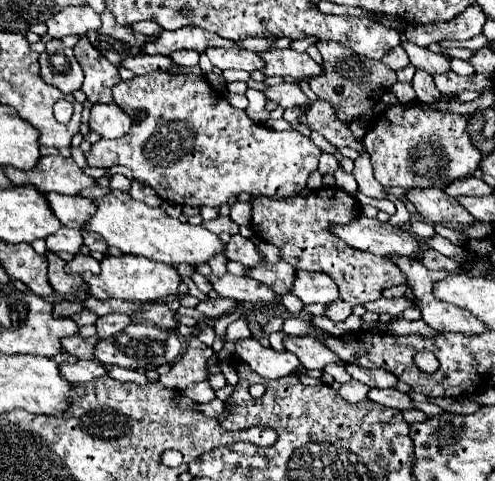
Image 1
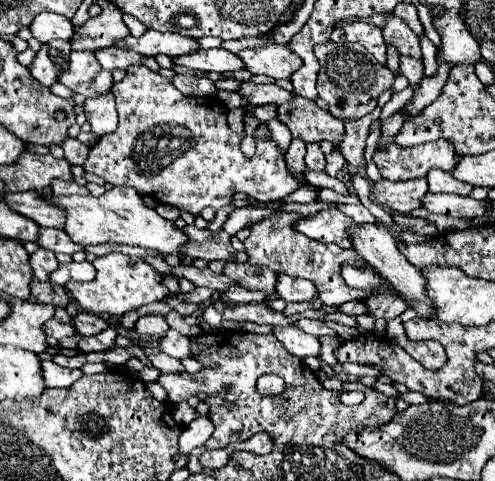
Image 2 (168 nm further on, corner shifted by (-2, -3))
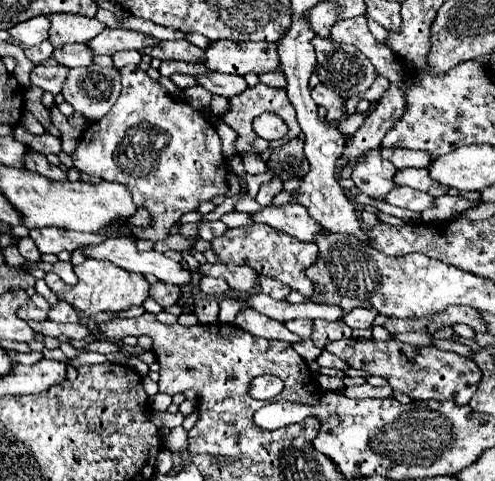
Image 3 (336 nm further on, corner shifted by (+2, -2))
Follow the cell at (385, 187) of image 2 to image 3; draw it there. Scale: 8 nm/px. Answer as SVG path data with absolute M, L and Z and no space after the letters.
M376 147L356 161L356 165L352 167L350 179L362 193L366 193L368 197L380 199L390 189L396 187L396 183L392 181L394 173L396 173L396 167L392 167L392 163L382 159L380 147Z

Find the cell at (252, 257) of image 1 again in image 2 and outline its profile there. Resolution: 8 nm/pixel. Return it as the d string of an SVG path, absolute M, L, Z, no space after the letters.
M194 224L184 226L186 236L190 238L188 244L184 244L186 254L194 258L202 258L206 262L210 260L224 260L224 262L234 262L236 250L230 244L230 236L226 232L212 234L208 230L200 230Z

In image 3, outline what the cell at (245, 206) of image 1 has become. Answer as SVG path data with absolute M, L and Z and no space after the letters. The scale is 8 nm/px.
M200 221L198 223L198 237L200 239L214 239L214 237L220 237L228 227L222 223L222 221Z

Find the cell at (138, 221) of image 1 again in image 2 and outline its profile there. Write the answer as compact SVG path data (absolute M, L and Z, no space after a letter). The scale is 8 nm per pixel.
M114 186L106 190L102 196L54 196L46 194L44 198L52 200L52 204L66 210L66 226L64 232L78 244L130 244L156 250L164 258L180 256L180 248L188 238L184 232L170 220L164 220L154 208L148 208L140 194L128 186Z

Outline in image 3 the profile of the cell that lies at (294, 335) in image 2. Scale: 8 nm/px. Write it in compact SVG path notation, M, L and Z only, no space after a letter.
M242 309L238 311L236 315L236 321L234 321L236 327L252 333L252 335L258 335L258 337L264 337L264 339L280 339L280 341L288 341L288 343L296 343L300 341L298 335L294 335L292 331L288 331L284 327L284 323L280 321L274 321L254 309Z

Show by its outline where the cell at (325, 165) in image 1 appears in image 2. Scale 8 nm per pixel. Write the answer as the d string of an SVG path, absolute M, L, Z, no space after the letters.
M308 144L306 148L308 148L308 152L306 152L306 166L308 166L308 170L324 170L326 156L320 150L320 144Z

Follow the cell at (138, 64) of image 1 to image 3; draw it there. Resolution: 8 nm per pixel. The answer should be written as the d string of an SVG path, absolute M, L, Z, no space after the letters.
M74 43L52 51L52 59L62 67L88 67L92 65L94 53L84 43Z

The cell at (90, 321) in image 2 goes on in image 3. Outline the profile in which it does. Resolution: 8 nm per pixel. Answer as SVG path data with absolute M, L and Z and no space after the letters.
M58 301L56 305L52 305L50 313L48 313L48 319L50 321L56 321L56 323L78 323L78 315L76 315L76 309L64 301Z

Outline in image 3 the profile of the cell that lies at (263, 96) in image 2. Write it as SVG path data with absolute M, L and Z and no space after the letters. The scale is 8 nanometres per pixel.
M206 73L206 75L198 75L196 77L198 85L202 85L204 89L208 89L210 93L222 95L222 97L232 97L242 93L248 85L244 81L244 77L240 75L224 75L224 73Z

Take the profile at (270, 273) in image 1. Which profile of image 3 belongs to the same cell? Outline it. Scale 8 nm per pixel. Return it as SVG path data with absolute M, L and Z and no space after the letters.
M202 263L200 269L198 269L202 275L208 275L208 277L220 277L224 279L232 291L250 291L254 285L256 285L256 279L258 279L258 273L252 271L250 267L244 267L244 265L224 265L224 263Z

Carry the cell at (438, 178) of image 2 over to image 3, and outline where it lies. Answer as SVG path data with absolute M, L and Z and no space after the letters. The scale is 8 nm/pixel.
M400 169L400 171L396 171L394 179L398 185L406 185L406 187L424 191L432 197L440 197L440 195L448 193L448 187L432 181L432 177L428 175L428 169Z

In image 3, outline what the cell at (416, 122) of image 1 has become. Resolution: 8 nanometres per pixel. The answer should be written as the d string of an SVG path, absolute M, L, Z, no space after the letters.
M382 147L382 159L388 159L390 163L394 163L396 169L430 167L432 163L426 151L412 151L412 149L400 149L400 147Z

